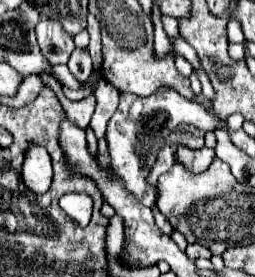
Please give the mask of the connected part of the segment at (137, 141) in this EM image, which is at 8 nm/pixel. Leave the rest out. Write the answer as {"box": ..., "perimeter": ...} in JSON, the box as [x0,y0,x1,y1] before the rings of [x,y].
{"box":[107,87,217,207],"perimeter":[[[167,87],[157,89],[149,97],[121,93],[119,109],[109,119],[107,125],[107,143],[111,155],[109,165],[113,173],[117,173],[125,181],[127,189],[147,207],[153,207],[153,203],[157,201],[157,187],[147,181],[147,175],[157,161],[159,149],[165,143],[165,135],[173,133],[181,123],[197,123],[197,127],[203,131],[213,131],[217,127],[217,121],[199,101],[189,101],[175,89]]]}

